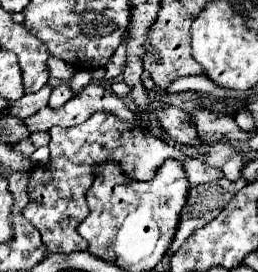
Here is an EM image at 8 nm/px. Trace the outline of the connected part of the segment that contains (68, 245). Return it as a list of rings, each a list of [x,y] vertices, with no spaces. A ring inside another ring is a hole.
[[[93,113],[93,117],[89,117],[89,121],[81,125],[69,129],[61,129],[61,127],[49,129],[51,163],[41,167],[39,171],[31,169],[29,187],[27,187],[31,201],[23,209],[23,215],[39,229],[41,239],[47,245],[49,253],[71,253],[71,251],[87,249],[87,241],[77,233],[77,225],[81,223],[85,213],[89,213],[85,205],[85,193],[95,179],[95,171],[99,163],[113,161],[115,165],[121,167],[125,177],[135,181],[151,181],[167,159],[175,159],[183,163],[187,181],[191,185],[201,185],[201,183],[221,179],[221,173],[217,173],[217,169],[205,169],[201,159],[189,157],[181,153],[179,147],[169,145],[157,137],[145,137],[141,129],[149,127],[149,121],[145,115],[137,115],[137,119],[141,121],[141,125],[133,129],[133,125],[121,125],[121,121],[117,121],[117,117],[113,115]]]

